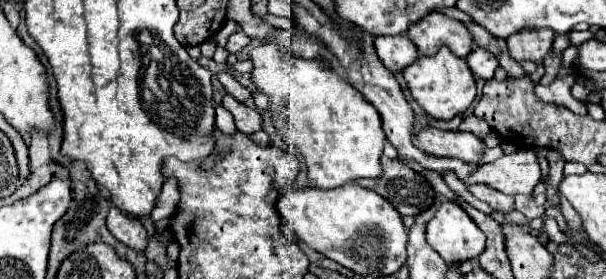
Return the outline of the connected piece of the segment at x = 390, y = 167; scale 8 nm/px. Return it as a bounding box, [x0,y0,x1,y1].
[356,156,434,216]

